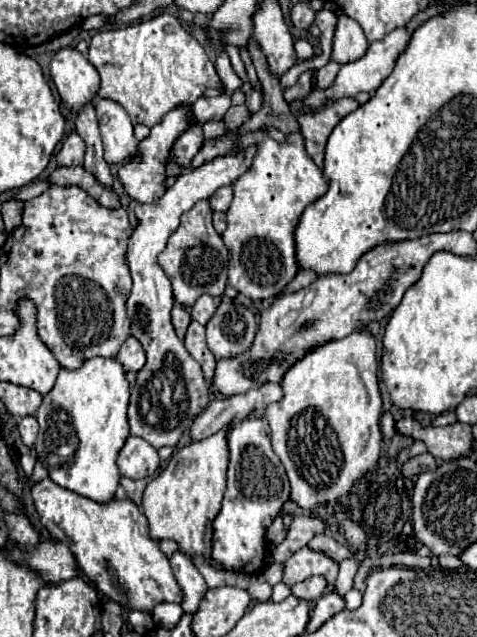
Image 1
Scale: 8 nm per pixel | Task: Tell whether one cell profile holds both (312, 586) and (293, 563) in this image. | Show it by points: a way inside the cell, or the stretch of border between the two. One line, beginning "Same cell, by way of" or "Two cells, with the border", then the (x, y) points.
Two cells, with the border (291, 586), (303, 582), (305, 579), (307, 579), (307, 577), (312, 577), (315, 575), (325, 576), (328, 586)

